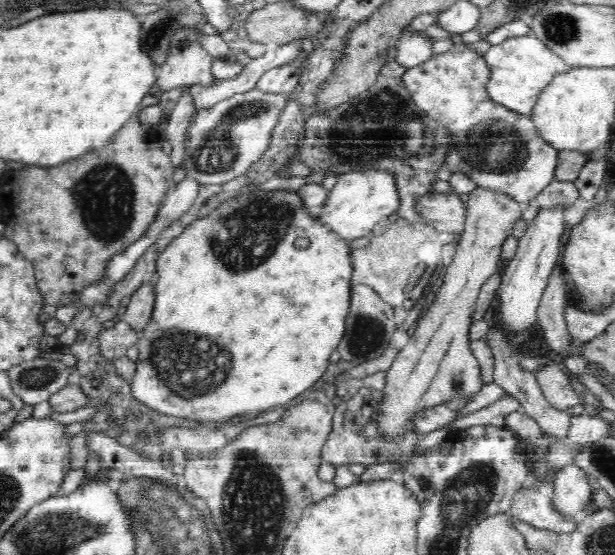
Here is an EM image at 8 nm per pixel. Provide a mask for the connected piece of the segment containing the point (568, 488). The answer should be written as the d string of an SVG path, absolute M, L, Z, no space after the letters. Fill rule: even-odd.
M572 463L559 469L551 498L560 513L566 513L570 517L582 516L583 506L592 495L588 473L580 466Z

